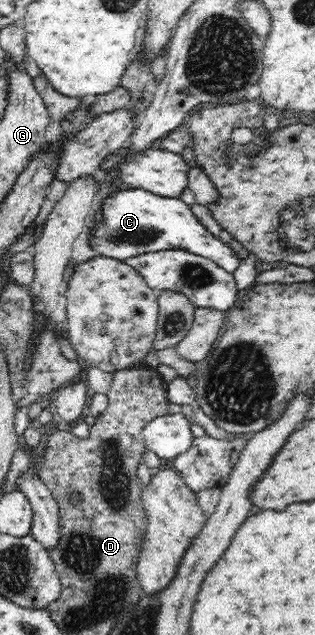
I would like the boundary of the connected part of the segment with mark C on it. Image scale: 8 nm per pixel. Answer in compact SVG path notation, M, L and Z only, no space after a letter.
M130 188L115 191L107 199L101 200L98 209L103 212L103 221L97 221L97 225L92 223L89 245L99 256L124 261L135 254L183 249L211 259L229 273L233 273L241 265L241 259L235 255L235 251L227 247L221 239L211 235L197 221L191 207L179 198L159 197L144 189Z

